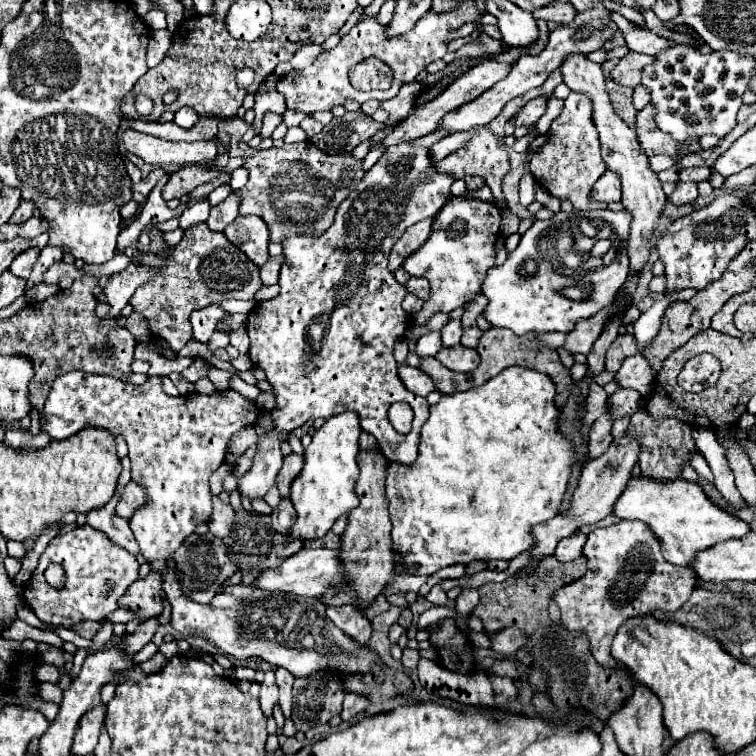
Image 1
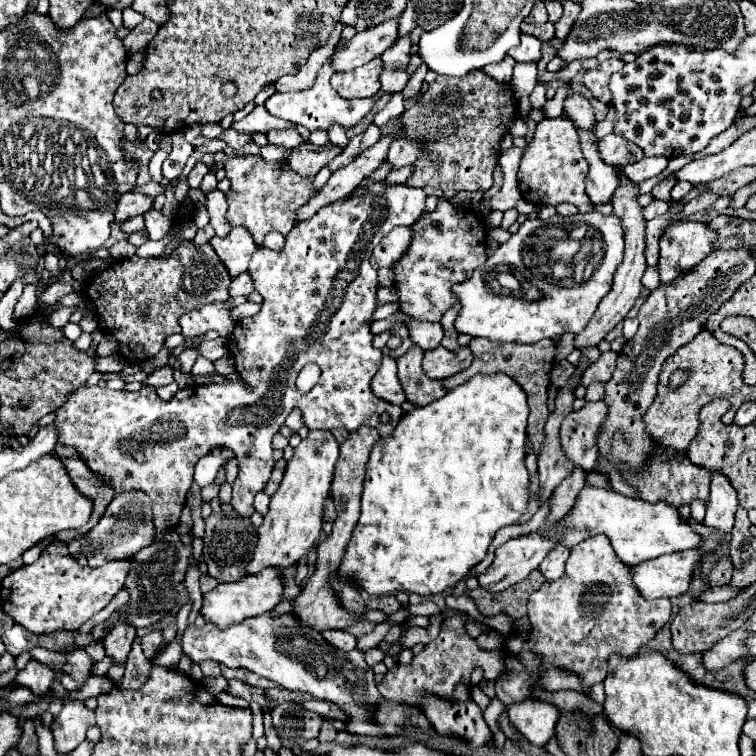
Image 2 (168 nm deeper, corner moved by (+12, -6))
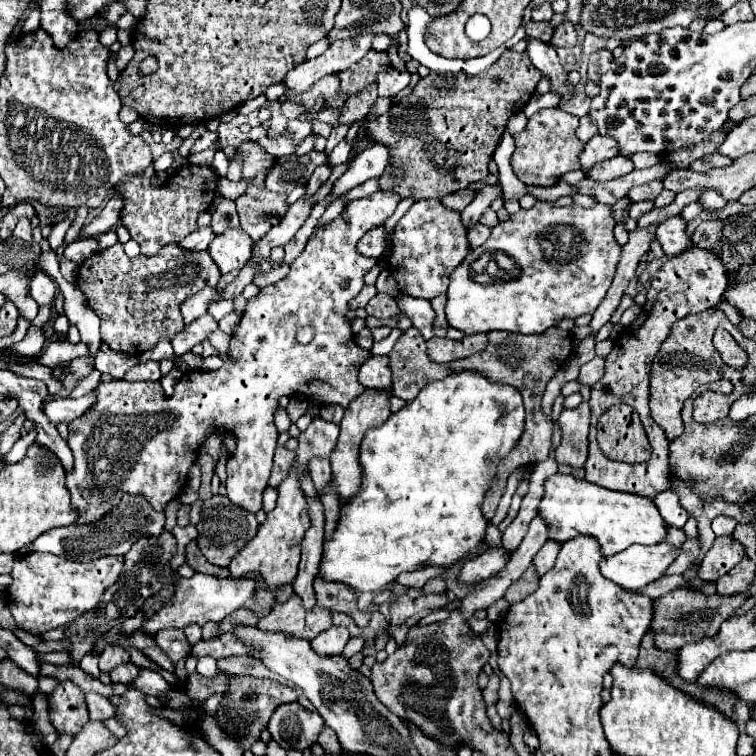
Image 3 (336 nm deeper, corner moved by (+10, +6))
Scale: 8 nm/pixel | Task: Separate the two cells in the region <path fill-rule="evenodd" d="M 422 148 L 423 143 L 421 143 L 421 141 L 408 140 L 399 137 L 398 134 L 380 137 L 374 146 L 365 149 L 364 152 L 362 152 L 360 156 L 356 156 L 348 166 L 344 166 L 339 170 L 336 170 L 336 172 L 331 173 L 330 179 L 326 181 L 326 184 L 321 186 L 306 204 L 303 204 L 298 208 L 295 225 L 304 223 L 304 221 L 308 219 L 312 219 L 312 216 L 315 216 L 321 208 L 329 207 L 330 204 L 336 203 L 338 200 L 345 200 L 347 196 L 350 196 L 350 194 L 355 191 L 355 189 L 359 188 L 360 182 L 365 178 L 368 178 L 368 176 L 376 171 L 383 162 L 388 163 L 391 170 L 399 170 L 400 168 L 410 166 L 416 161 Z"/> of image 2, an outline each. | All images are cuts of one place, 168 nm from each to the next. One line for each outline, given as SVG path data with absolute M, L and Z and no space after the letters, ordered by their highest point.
M384 135L380 137L374 146L367 148L356 156L348 166L344 166L331 173L330 179L316 191L316 194L298 208L295 225L304 223L321 210L329 207L338 200L345 200L347 196L359 188L360 182L368 178L383 163L392 139L398 139L399 135Z
M402 137L392 139L383 162L388 163L391 170L399 170L410 166L416 161L423 148L423 143L417 140L408 140Z

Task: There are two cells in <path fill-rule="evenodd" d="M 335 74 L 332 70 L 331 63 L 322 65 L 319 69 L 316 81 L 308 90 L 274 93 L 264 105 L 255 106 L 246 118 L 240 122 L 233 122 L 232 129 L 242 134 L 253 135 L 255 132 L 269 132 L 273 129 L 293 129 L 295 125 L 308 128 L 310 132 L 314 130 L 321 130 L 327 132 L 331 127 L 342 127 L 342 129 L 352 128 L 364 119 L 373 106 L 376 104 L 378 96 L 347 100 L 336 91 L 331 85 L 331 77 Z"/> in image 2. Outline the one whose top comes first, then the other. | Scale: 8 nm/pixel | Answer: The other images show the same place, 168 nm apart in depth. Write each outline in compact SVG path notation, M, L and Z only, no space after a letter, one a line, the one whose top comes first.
M331 63L323 64L311 88L295 92L274 93L266 100L264 107L272 116L308 128L310 132L314 132L314 130L327 132L329 128L335 126L342 127L342 129L352 128L373 109L378 96L364 99L344 99L334 91L334 87L331 85L333 74L335 72L332 70Z
M264 105L255 107L246 118L240 120L240 122L233 122L231 124L232 129L242 134L253 135L255 132L267 133L273 129L293 129L295 126L290 121L272 116Z

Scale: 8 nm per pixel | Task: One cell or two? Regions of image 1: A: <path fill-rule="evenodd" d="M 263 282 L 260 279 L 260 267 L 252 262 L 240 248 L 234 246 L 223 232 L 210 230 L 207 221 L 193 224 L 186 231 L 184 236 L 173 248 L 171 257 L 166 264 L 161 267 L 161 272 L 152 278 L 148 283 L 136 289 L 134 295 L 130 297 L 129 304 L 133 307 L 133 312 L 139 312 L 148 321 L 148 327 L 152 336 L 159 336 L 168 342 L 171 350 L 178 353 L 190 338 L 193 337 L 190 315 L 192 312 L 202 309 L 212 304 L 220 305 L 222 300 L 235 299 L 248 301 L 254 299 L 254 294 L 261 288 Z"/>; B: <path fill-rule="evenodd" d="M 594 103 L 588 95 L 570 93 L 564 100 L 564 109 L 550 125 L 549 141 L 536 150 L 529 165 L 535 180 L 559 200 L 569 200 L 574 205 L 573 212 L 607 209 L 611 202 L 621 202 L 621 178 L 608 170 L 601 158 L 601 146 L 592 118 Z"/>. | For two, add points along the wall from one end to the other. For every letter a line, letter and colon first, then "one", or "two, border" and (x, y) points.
A: one
B: two, border (607, 169), (589, 191), (589, 196), (593, 200), (607, 204)

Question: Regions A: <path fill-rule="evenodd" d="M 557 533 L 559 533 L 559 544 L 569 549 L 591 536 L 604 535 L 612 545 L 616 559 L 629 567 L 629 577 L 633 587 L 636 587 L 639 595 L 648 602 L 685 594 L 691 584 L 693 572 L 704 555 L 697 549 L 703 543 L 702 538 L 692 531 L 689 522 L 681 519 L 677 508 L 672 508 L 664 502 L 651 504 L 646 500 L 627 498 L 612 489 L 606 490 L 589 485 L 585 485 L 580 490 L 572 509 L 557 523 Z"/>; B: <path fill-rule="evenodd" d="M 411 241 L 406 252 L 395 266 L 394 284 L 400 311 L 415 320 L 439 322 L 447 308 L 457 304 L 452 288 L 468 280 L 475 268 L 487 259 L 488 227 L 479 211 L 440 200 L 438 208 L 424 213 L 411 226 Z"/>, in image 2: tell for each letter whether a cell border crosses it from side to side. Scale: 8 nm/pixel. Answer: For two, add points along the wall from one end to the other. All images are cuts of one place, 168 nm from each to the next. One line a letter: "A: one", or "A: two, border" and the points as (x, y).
A: two, border (696, 549), (688, 548), (657, 555), (641, 560), (629, 567)
B: one

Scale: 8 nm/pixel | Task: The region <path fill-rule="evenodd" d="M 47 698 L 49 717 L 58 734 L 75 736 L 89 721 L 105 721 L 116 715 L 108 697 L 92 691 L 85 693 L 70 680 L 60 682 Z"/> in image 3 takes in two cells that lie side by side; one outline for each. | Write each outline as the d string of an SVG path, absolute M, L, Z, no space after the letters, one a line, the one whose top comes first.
M60 682L47 696L50 720L58 734L75 736L91 721L83 692L74 682Z
M91 692L85 693L86 705L91 721L105 721L107 718L115 718L116 709L109 698Z

